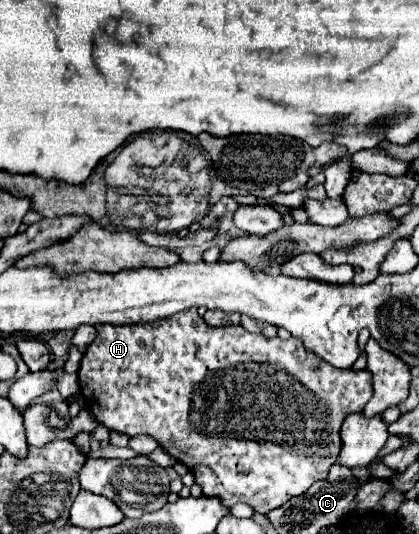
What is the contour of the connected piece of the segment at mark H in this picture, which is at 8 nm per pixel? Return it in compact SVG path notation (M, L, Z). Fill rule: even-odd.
M197 308L183 310L179 314L173 314L165 320L155 320L147 324L129 324L129 326L117 326L117 324L99 324L99 332L95 342L87 348L81 360L79 368L79 388L85 398L85 404L89 412L97 418L99 424L103 424L109 430L127 434L127 436L137 436L137 434L147 434L153 436L177 462L185 464L191 474L195 476L195 482L201 486L203 496L209 498L219 498L221 504L227 508L243 502L249 504L255 512L267 514L279 506L283 506L289 498L305 494L313 482L325 480L329 474L329 468L337 462L339 452L341 452L341 424L351 412L363 412L365 404L373 396L371 388L371 378L367 376L367 370L355 372L355 370L339 370L327 364L323 358L317 354L309 352L303 344L303 340L291 336L289 340L277 338L265 338L261 334L249 334L243 326L223 326L223 328L213 328L209 326L199 314Z

